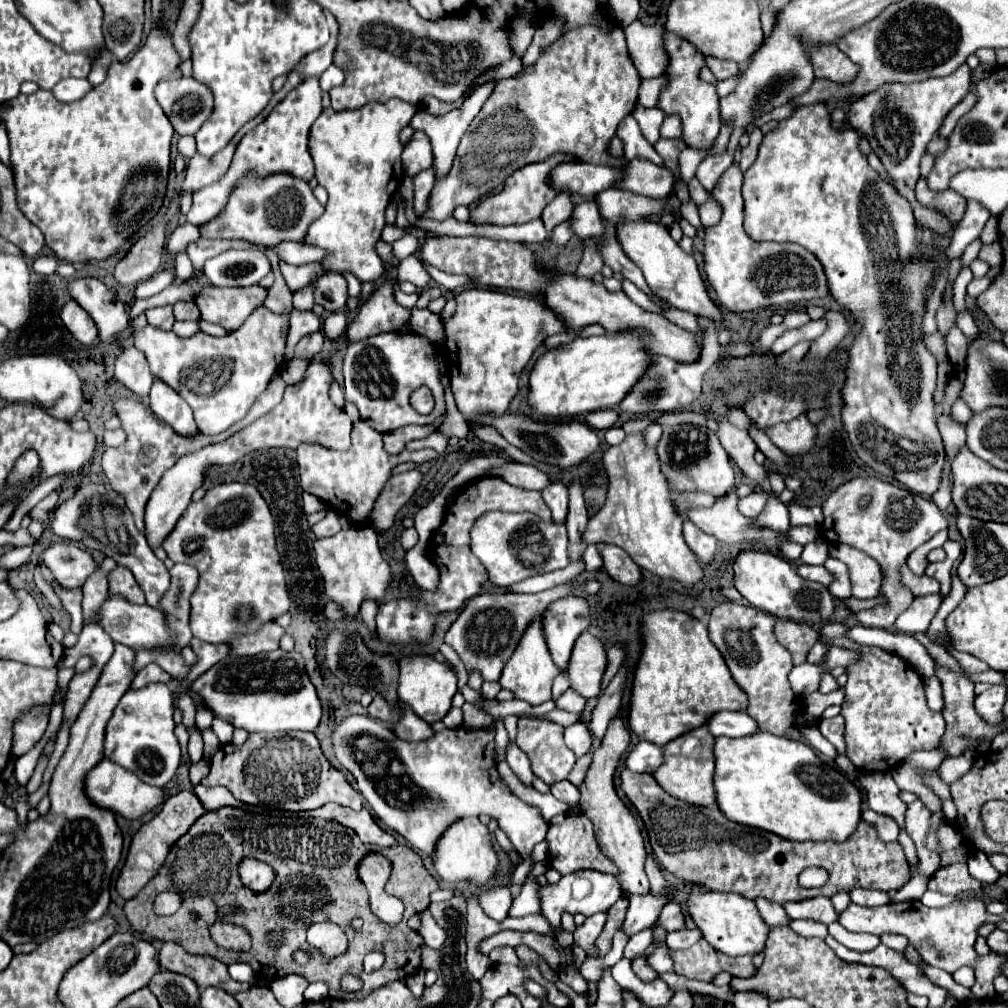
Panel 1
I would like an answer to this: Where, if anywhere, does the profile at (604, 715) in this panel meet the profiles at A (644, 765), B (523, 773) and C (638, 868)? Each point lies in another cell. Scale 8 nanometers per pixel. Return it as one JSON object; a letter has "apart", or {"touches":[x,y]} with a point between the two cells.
{"A":"apart","B":"apart","C":{"touches":[609,724]}}

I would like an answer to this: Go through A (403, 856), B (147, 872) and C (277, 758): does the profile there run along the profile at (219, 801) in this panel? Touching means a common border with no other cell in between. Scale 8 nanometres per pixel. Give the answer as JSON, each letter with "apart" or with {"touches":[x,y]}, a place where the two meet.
{"A":{"touches":[222,806]},"B":{"touches":[199,800]},"C":{"touches":[226,788]}}

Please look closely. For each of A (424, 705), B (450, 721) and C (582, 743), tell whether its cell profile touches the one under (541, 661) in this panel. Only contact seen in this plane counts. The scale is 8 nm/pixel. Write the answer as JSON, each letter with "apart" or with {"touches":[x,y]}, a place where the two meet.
{"A":"apart","B":"apart","C":"apart"}

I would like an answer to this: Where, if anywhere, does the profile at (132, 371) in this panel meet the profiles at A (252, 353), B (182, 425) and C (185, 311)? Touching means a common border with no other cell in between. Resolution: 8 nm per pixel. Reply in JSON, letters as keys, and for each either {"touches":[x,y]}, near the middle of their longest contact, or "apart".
{"A":{"touches":[144,356]},"B":{"touches":[150,387]},"C":"apart"}

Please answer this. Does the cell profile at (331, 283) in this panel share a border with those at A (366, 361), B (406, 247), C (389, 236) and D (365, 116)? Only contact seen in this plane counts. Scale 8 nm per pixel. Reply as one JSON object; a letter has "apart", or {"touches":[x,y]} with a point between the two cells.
{"A":"apart","B":"apart","C":"apart","D":{"touches":[334,273]}}

